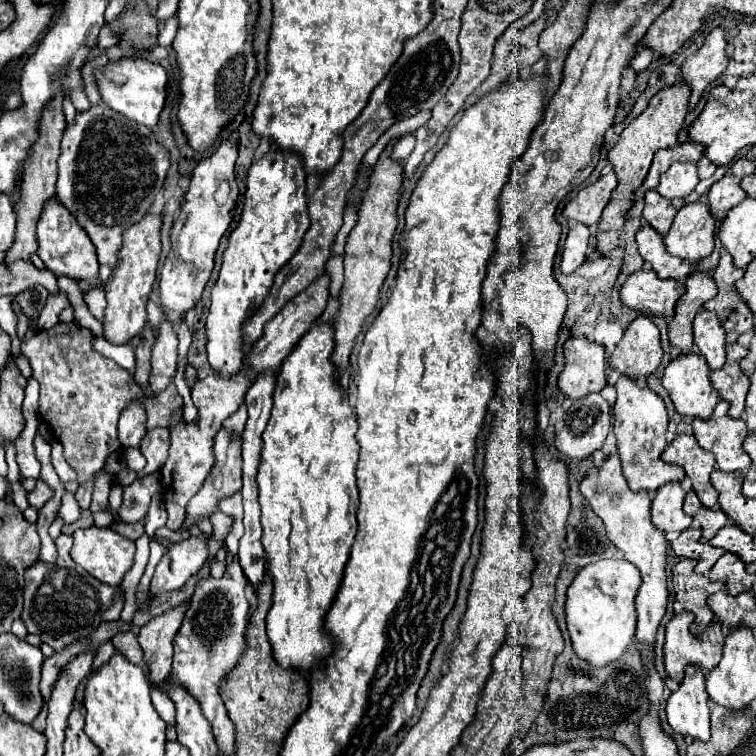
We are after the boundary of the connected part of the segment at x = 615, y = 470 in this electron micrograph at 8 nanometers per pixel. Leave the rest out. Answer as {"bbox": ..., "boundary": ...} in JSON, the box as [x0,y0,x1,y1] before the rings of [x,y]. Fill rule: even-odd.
{"bbox":[579,453,667,647],"boundary":[[[613,453],[609,455],[603,465],[593,471],[591,475],[585,475],[581,485],[579,485],[583,497],[589,501],[591,509],[601,517],[601,521],[605,523],[605,529],[607,529],[607,537],[609,541],[621,549],[625,553],[625,559],[633,565],[637,565],[637,569],[641,571],[641,577],[643,577],[643,583],[639,587],[639,593],[637,593],[637,599],[635,599],[635,605],[637,605],[637,639],[645,641],[649,647],[655,645],[655,633],[657,633],[657,625],[659,621],[663,619],[665,615],[665,609],[667,609],[667,581],[665,581],[665,563],[667,563],[667,541],[665,541],[665,535],[663,531],[659,531],[653,523],[651,523],[651,497],[647,491],[631,491],[629,485],[627,485],[627,479],[623,475],[623,465],[621,465],[621,459],[619,459],[619,453]]]}

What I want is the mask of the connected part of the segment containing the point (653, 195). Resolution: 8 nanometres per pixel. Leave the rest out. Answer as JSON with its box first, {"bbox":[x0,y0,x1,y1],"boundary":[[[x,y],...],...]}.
{"bbox":[643,191,677,235],"boundary":[[[647,191],[645,193],[645,207],[643,207],[643,219],[655,227],[661,235],[665,235],[671,229],[671,223],[675,219],[677,209],[673,207],[673,203],[659,195],[657,191]]]}

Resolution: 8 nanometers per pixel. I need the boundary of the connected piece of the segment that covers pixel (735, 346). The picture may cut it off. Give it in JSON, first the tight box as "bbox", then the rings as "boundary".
{"bbox":[711,343,749,419],"boundary":[[[729,343],[727,345],[727,363],[711,371],[711,383],[719,391],[719,397],[731,403],[729,415],[733,419],[739,419],[743,409],[745,409],[745,397],[749,391],[749,379],[743,375],[739,369],[739,361],[747,355],[747,349],[741,347],[739,343]]]}

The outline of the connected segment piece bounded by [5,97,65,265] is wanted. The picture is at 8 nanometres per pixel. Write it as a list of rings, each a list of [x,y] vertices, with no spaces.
[[[53,99],[49,103],[49,107],[43,111],[41,117],[41,125],[39,125],[39,139],[33,145],[33,151],[27,159],[27,169],[23,175],[23,183],[21,183],[21,197],[17,203],[13,203],[13,211],[17,215],[17,237],[15,237],[15,245],[7,251],[5,257],[5,265],[11,265],[15,261],[31,261],[31,257],[37,253],[39,245],[35,239],[35,227],[39,221],[39,215],[47,203],[47,199],[51,199],[55,195],[55,181],[57,181],[57,157],[59,157],[59,145],[61,145],[61,137],[65,131],[65,115],[61,109],[61,99]]]

